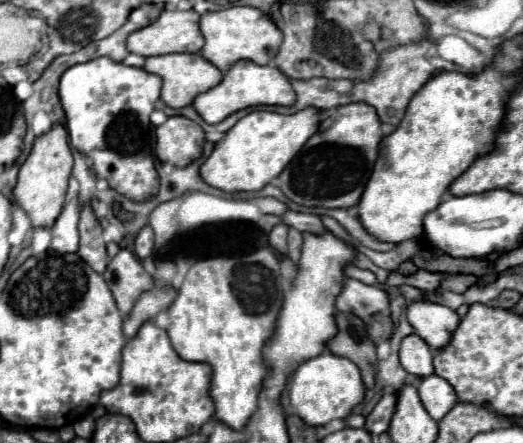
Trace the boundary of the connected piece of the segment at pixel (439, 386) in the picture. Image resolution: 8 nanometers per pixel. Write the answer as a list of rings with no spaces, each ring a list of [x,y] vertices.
[[[438,375],[424,377],[420,387],[418,387],[418,393],[420,393],[420,399],[424,403],[424,409],[436,421],[440,421],[458,401],[458,397],[454,393],[454,387]]]

